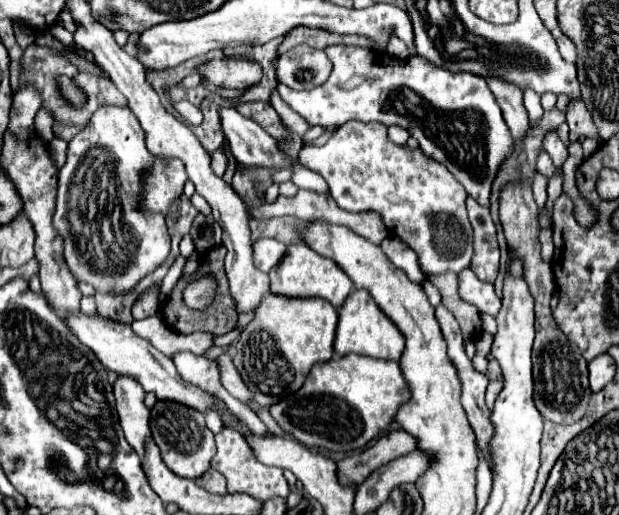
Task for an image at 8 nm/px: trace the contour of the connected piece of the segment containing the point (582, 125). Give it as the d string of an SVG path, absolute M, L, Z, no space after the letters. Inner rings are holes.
M570 100L570 102L568 102L566 122L568 122L568 126L570 126L570 144L577 141L580 136L598 138L596 126L592 124L592 114L588 114L588 108L584 106L582 100Z

